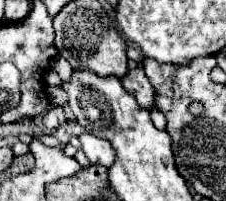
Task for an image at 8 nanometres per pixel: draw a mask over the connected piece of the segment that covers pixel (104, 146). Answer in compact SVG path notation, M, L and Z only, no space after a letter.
M83 133L79 139L81 139L83 151L85 151L87 159L91 161L91 165L111 167L115 163L115 149L111 147L111 143L107 143L105 139L99 139L91 133Z

